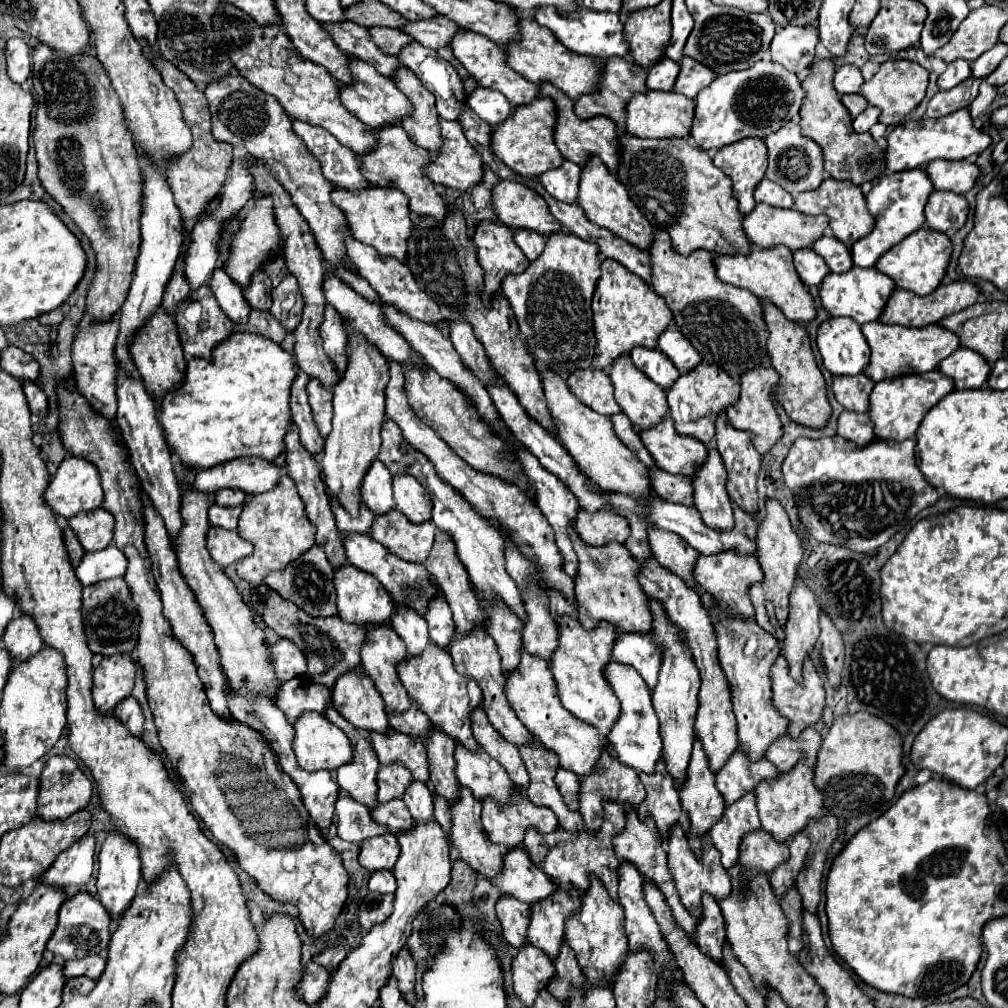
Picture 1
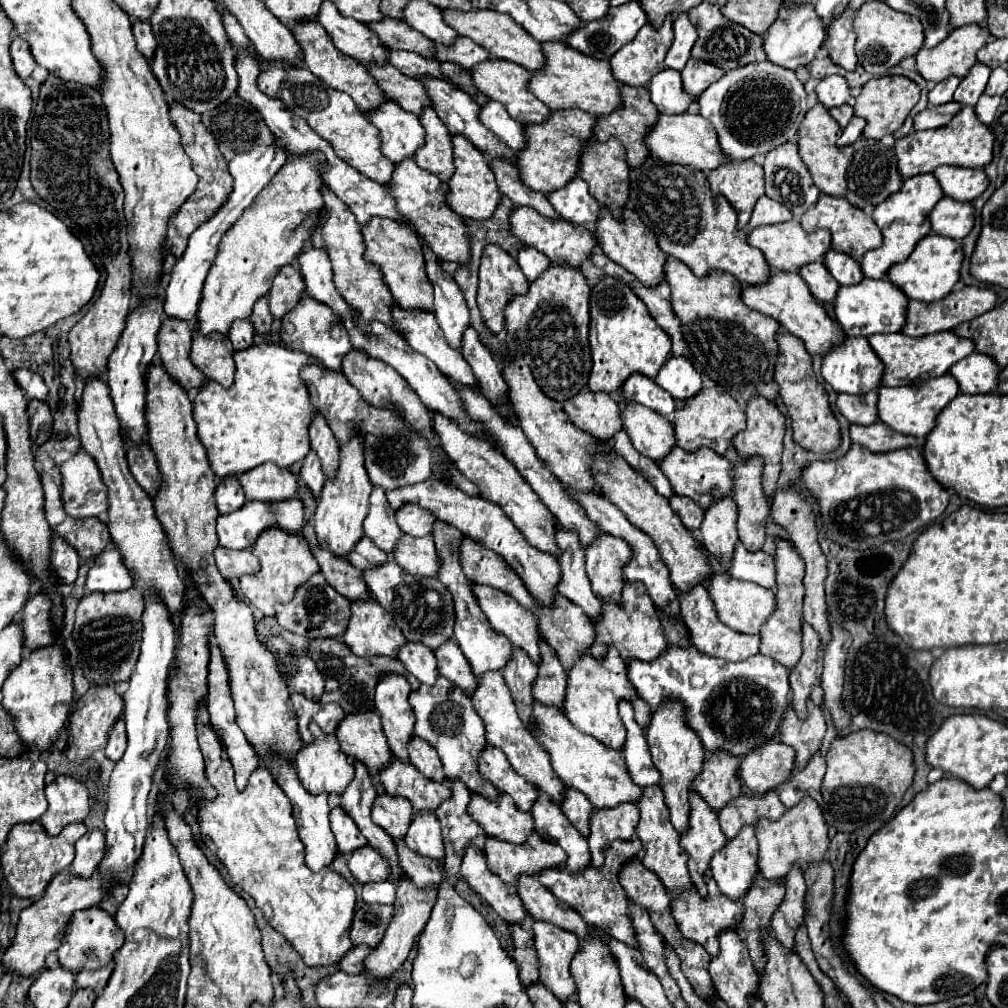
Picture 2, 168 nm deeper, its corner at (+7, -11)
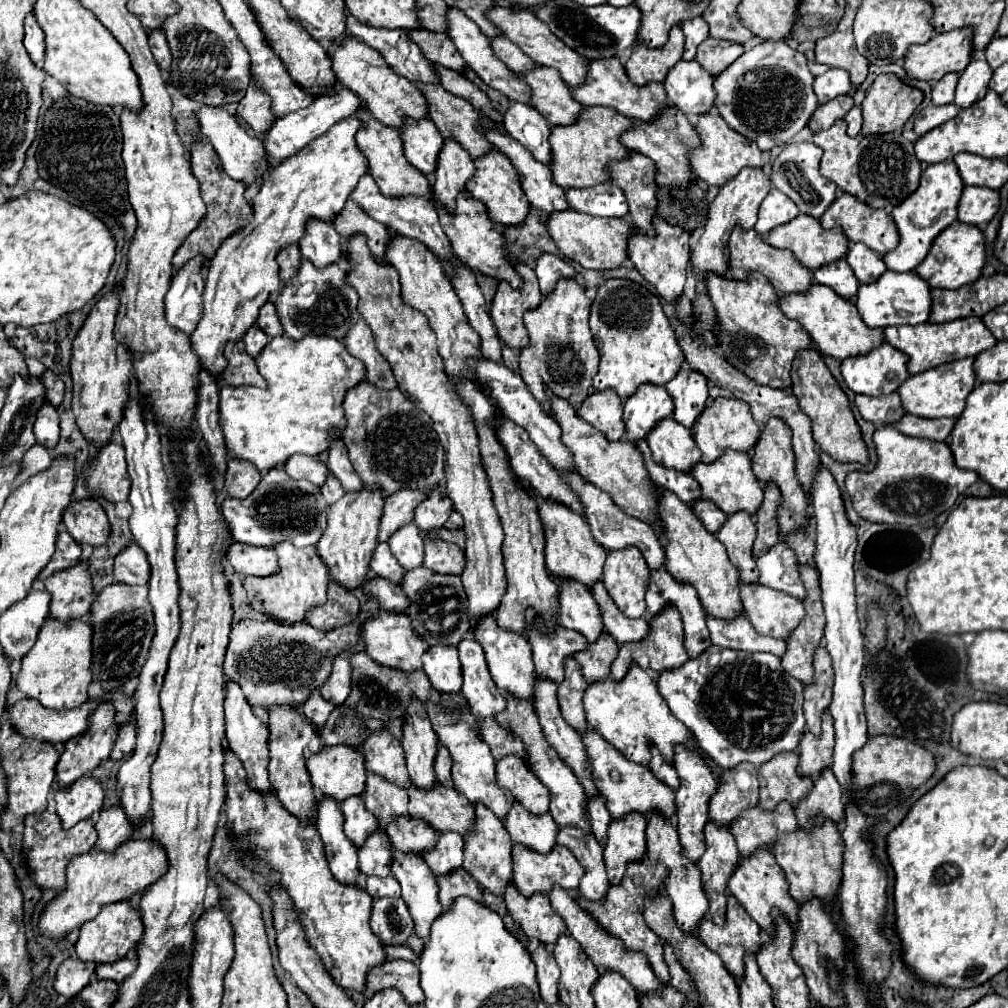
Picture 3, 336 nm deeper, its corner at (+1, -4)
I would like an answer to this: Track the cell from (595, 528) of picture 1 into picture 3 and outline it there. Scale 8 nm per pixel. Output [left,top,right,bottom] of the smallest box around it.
[603,548,649,618]

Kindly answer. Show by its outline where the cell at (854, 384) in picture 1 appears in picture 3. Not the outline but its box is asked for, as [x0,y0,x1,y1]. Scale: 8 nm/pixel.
[855,394,907,426]

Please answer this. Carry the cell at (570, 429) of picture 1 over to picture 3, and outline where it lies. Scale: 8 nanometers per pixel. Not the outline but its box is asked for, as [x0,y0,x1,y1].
[655,488,743,620]

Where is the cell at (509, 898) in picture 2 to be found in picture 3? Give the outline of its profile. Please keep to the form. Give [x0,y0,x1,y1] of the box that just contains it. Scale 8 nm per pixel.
[505,886,567,946]

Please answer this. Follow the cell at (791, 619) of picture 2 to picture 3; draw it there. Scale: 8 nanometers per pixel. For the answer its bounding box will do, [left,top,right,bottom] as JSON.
[781,566,825,686]

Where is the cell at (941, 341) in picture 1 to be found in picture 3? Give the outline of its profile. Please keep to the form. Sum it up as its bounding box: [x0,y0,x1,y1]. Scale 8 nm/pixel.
[885,316,997,374]

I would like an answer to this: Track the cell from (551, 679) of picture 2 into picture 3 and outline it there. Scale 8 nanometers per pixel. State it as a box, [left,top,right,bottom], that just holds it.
[559,660,589,734]

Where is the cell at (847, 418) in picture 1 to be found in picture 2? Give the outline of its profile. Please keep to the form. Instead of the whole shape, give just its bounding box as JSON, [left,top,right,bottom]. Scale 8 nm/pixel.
[849,421,923,451]

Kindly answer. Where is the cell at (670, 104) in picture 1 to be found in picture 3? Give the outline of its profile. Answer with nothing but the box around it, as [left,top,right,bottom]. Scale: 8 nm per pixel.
[691,114,771,188]

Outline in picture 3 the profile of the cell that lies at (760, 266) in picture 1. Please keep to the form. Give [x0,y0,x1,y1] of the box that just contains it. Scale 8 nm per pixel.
[779,284,885,360]

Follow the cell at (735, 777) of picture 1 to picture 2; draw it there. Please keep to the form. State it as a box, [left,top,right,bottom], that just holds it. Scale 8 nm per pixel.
[719,791,785,839]

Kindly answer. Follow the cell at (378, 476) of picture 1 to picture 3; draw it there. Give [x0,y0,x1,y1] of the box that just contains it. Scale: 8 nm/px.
[391,524,425,570]

